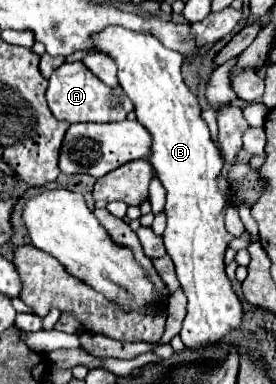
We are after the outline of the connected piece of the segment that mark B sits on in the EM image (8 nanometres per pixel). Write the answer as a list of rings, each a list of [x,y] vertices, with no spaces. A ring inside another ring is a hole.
[[[120,26],[100,32],[96,46],[116,60],[118,82],[134,102],[138,122],[152,134],[152,154],[148,160],[166,188],[164,214],[168,224],[162,238],[188,298],[188,314],[182,322],[180,338],[192,350],[206,344],[216,346],[228,332],[242,326],[242,302],[224,270],[224,252],[232,240],[232,234],[224,228],[226,200],[216,182],[224,170],[224,160],[210,140],[208,126],[200,116],[198,98],[182,82],[182,56],[178,52],[164,48],[154,36]]]

